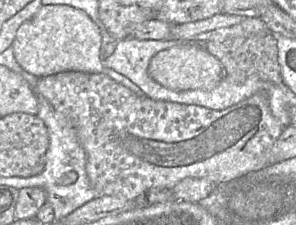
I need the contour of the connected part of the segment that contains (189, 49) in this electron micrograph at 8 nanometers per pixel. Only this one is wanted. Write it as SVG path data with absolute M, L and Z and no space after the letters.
M199 43L183 44L155 54L149 62L148 74L163 87L174 91L210 90L221 81L223 68L203 45Z

